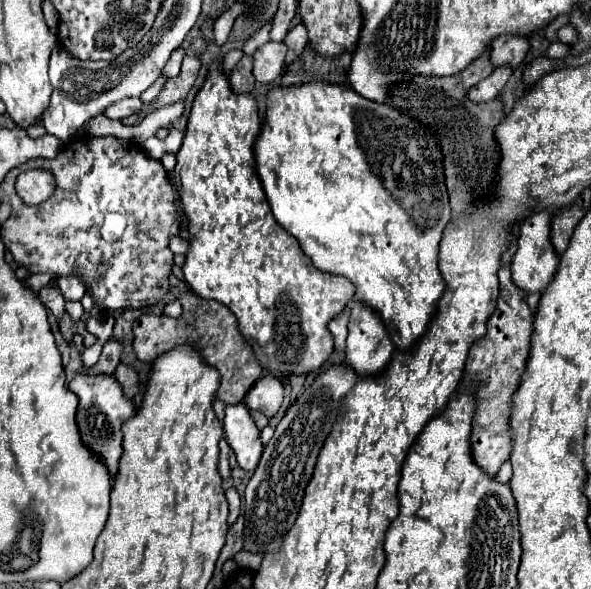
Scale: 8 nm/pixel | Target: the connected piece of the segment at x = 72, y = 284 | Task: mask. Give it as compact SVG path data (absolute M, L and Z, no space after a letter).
M59 277L57 285L67 301L81 301L81 297L87 291L83 281L79 281L79 277Z

